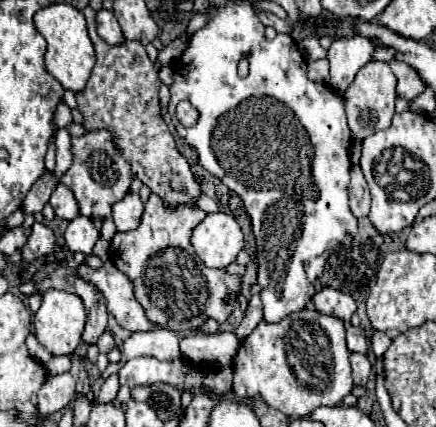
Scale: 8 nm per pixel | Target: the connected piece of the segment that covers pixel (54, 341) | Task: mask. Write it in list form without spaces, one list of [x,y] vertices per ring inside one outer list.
[[[47,290],[43,294],[41,306],[33,318],[33,326],[35,326],[37,340],[53,356],[71,354],[71,352],[75,352],[75,348],[81,342],[81,334],[83,334],[83,326],[85,326],[85,306],[77,294],[71,294],[65,290]]]

